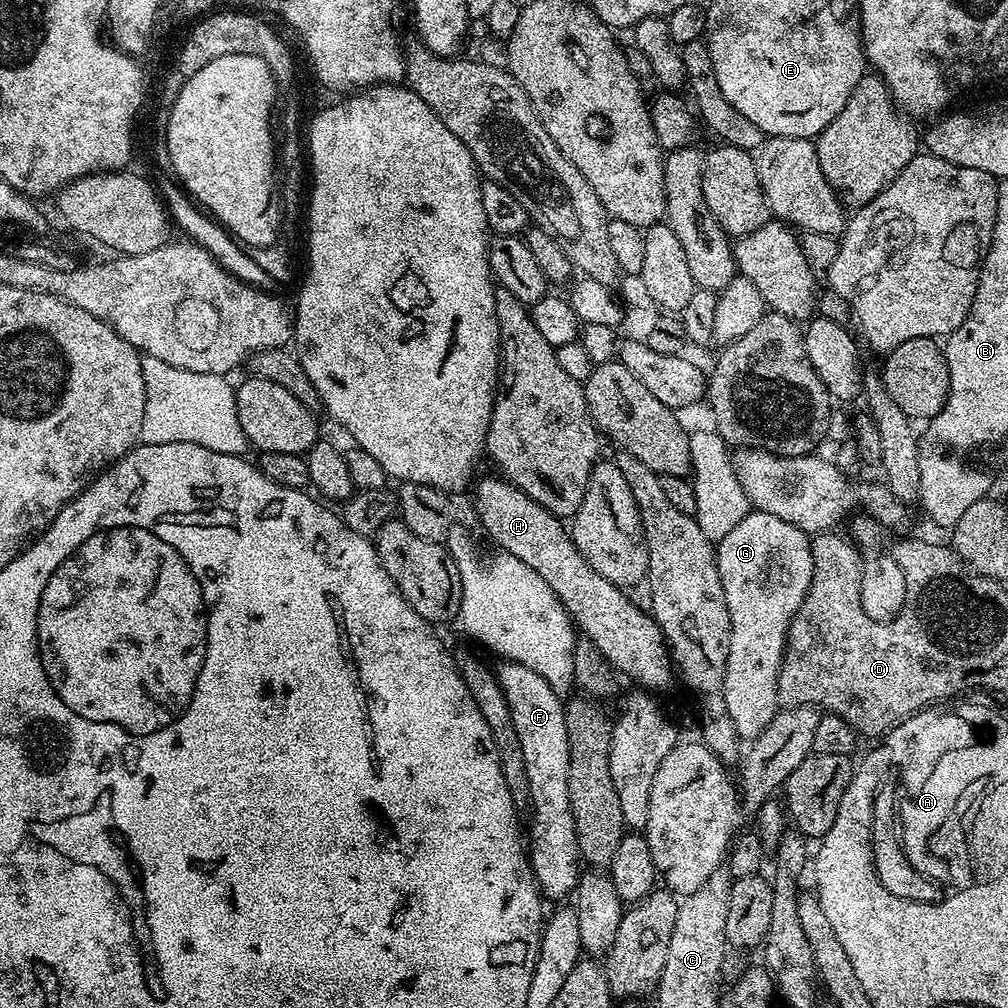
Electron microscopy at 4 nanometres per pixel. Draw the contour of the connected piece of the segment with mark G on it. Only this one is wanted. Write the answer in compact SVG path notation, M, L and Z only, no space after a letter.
M752 510L715 545L715 549L718 578L730 610L730 654L726 658L724 675L726 710L730 710L741 741L748 742L770 726L778 711L778 674L784 661L784 645L788 643L788 627L798 610L804 607L814 574L812 542L809 533L798 526L782 522L782 518L774 518L774 514Z

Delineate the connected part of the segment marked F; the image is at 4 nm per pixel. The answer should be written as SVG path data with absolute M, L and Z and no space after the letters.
M511 662L501 663L501 668L495 669L496 680L500 683L502 694L506 698L506 706L510 706L510 718L514 718L514 730L518 730L518 742L522 742L522 758L526 762L526 778L528 779L528 798L530 801L530 813L532 812L532 837L527 837L526 852L529 864L532 865L532 879L536 881L537 889L545 901L558 900L560 902L563 896L571 897L576 890L576 881L582 875L582 864L580 858L580 847L576 841L576 831L574 830L574 814L570 810L570 786L568 785L568 763L570 762L570 750L568 749L568 739L566 738L566 718L564 717L565 701L561 693L553 690L550 682L542 678L542 674L534 674L534 670L529 670L527 666L513 664Z

